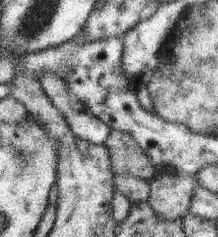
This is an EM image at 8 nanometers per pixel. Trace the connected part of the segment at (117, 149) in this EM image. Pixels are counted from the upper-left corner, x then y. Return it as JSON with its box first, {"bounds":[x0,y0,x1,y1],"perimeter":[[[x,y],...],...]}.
{"bounds":[103,131,158,181],"perimeter":[[[114,131],[103,143],[110,152],[111,168],[114,173],[129,173],[149,181],[158,175],[150,158],[138,148],[134,137],[123,131]]]}

